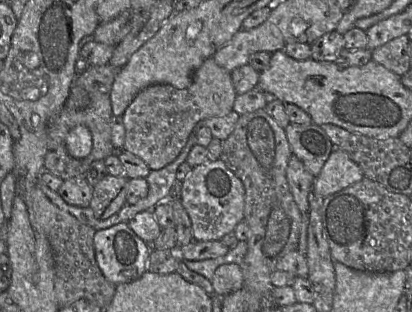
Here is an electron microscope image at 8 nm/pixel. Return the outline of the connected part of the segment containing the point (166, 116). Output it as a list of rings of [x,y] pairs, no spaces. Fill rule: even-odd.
[[[213,57],[204,60],[194,72],[188,88],[150,85],[136,95],[119,118],[125,128],[124,144],[120,150],[138,156],[151,170],[162,169],[178,157],[199,122],[229,113],[237,95],[230,72],[218,65]]]

